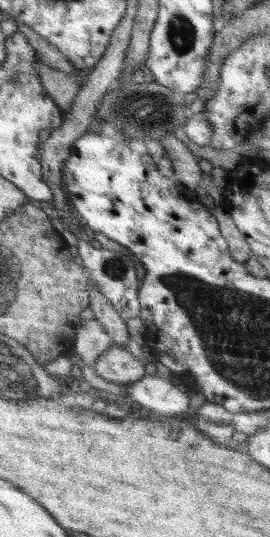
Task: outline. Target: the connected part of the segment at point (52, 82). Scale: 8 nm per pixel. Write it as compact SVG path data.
M36 56L34 63L36 63L36 71L44 89L50 94L54 103L65 115L71 110L75 95L81 88L81 84L85 82L82 80L84 77L80 75L65 75L64 72L60 72L40 63Z

